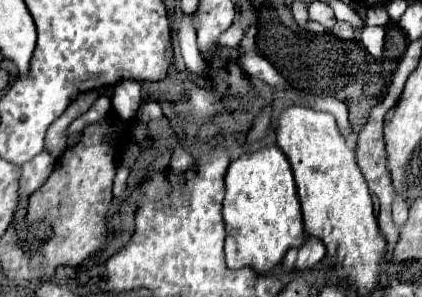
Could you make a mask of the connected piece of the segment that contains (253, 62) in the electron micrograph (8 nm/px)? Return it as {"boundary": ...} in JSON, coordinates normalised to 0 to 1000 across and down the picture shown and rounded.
{"boundary":[[[597,84],[597,91],[583,104],[583,118],[578,118],[573,145],[569,145],[569,158],[578,165],[578,185],[564,199],[564,205],[569,205],[569,226],[573,226],[597,266],[621,266],[621,273],[630,273],[630,279],[645,286],[645,293],[682,300],[682,273],[673,273],[673,259],[668,259],[626,192],[616,192],[616,185],[607,178],[607,165],[602,165],[602,125],[607,125],[607,91]]]}

